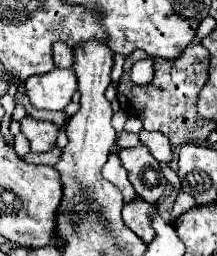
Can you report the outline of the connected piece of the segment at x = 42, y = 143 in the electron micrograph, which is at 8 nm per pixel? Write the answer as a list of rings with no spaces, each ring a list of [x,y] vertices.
[[[26,116],[20,122],[20,130],[30,140],[32,152],[48,152],[56,144],[58,126],[52,122],[40,122],[40,120],[34,120],[32,116]]]

